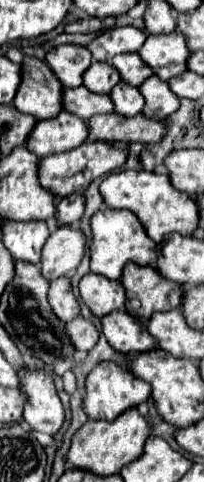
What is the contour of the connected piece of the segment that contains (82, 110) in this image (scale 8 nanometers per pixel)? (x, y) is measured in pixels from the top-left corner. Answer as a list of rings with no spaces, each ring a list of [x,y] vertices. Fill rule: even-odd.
[[[76,87],[76,89],[64,89],[62,109],[86,121],[98,113],[112,113],[114,105],[108,95],[96,95],[86,87]]]

